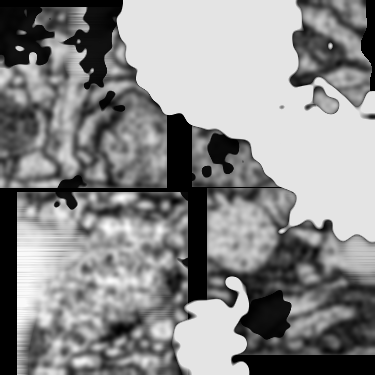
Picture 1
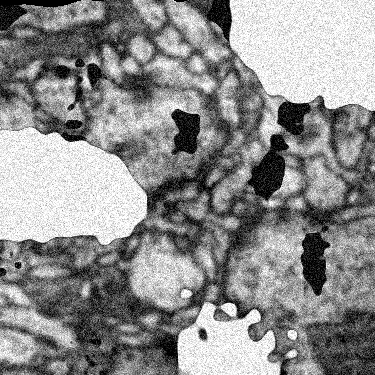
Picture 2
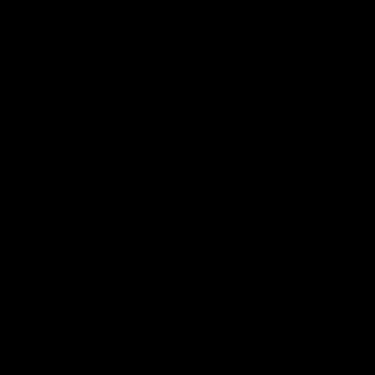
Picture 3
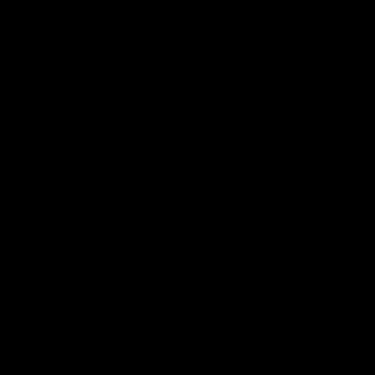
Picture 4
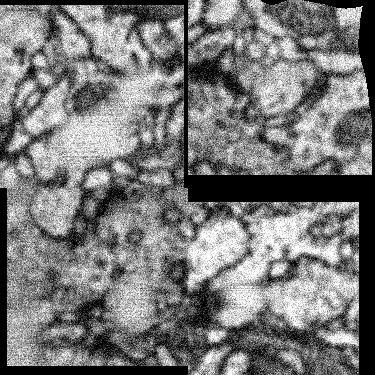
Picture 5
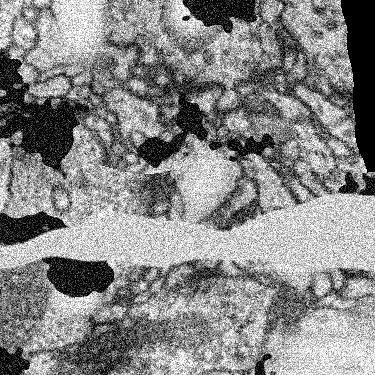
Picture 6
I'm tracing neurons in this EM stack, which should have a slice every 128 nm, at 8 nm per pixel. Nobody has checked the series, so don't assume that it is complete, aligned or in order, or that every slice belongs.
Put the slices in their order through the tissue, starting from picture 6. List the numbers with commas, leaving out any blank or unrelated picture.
6, 2, 1, 5

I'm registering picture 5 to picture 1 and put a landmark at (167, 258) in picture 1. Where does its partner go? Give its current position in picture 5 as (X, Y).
(169, 231)

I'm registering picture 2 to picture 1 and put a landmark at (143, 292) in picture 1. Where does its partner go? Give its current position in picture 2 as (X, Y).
(257, 300)

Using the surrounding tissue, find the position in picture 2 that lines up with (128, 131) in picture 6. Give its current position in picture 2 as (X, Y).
(202, 232)

